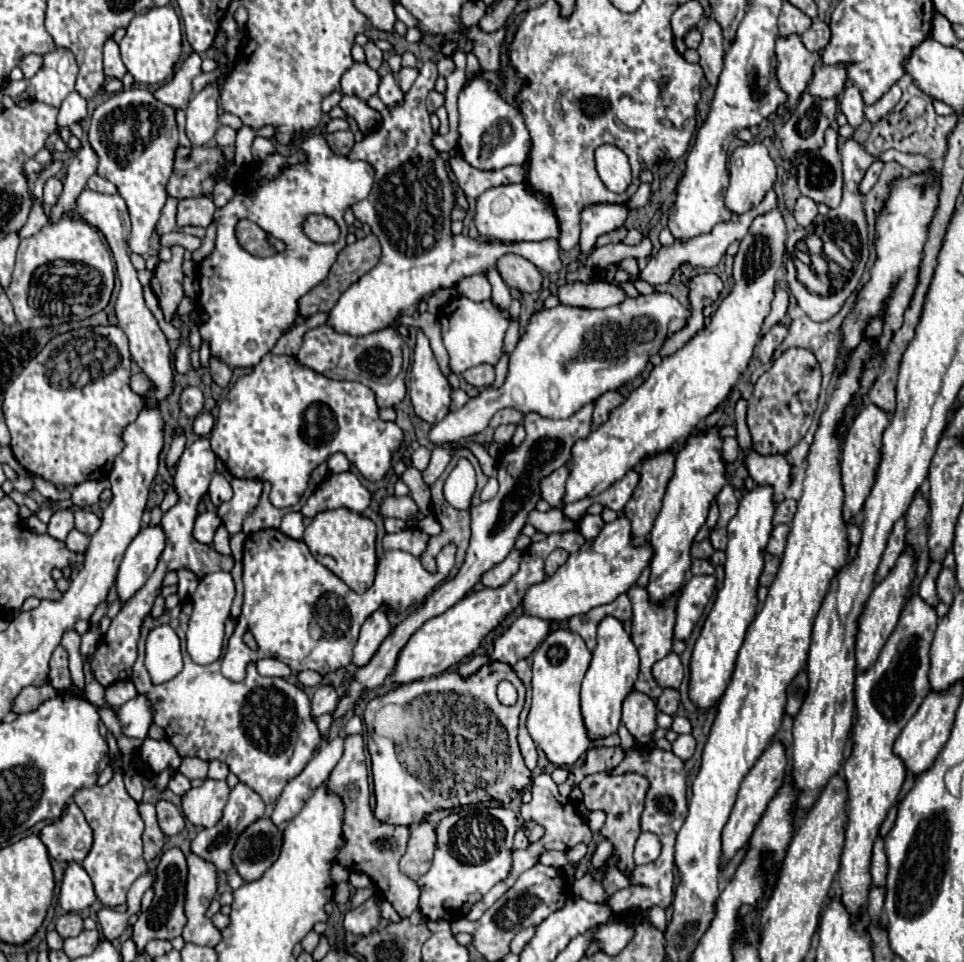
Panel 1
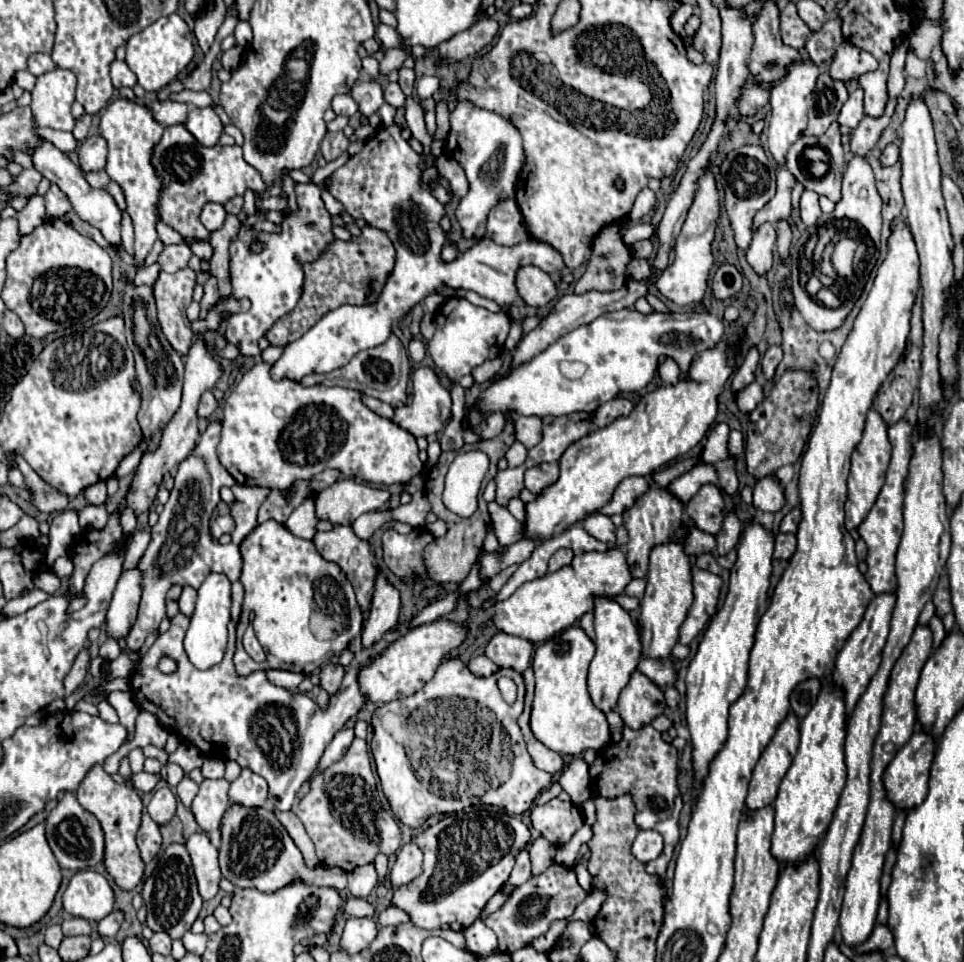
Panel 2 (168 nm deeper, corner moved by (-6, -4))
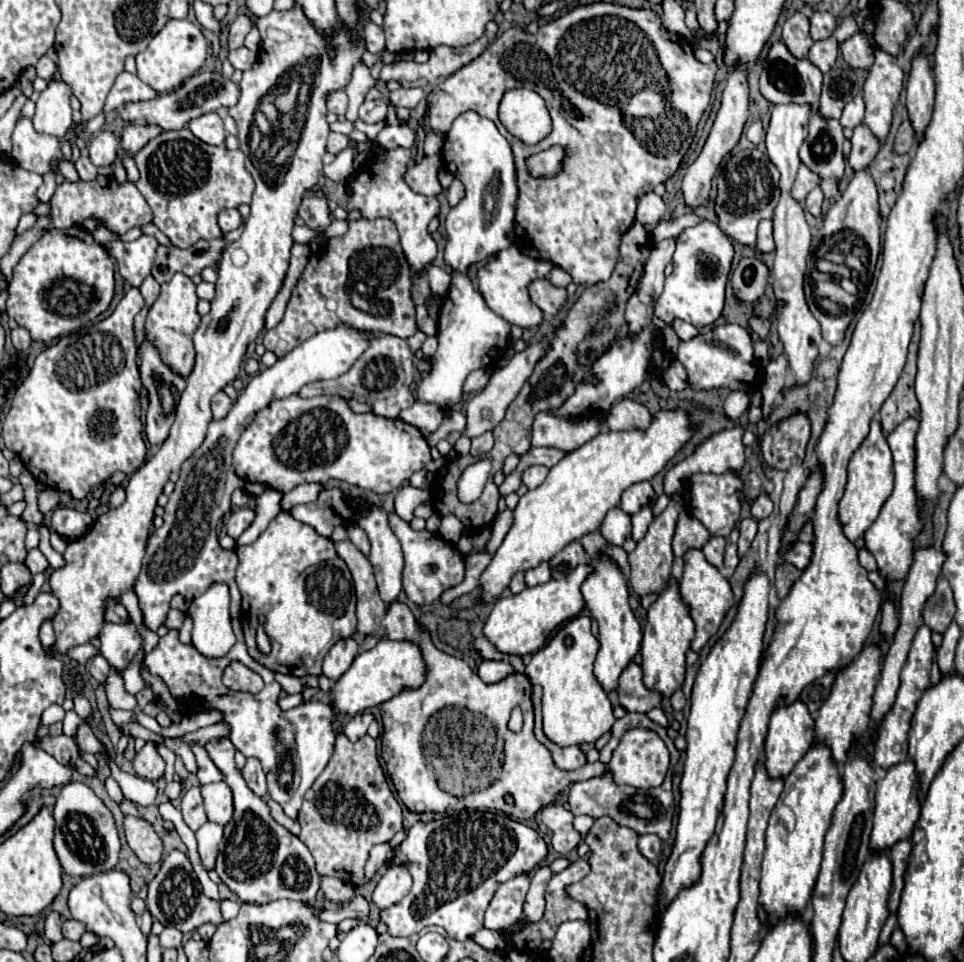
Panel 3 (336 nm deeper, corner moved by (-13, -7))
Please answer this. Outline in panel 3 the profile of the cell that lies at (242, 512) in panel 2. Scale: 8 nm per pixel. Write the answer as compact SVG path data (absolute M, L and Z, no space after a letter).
M274 490L262 494L262 496L256 496L256 508L254 508L256 518L254 518L252 526L236 540L238 546L240 544L252 544L268 528L268 524L274 520L274 516L282 510L280 508L280 498L282 498L282 494L274 492Z

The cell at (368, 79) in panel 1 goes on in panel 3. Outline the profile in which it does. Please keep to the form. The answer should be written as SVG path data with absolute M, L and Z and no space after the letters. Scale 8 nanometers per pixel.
M372 100L372 102L364 102L360 106L358 116L366 124L378 124L386 118L386 112L388 112L388 106L382 100Z

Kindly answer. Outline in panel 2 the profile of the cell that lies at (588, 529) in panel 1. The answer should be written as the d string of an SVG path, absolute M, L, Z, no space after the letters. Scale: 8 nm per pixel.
M589 515L589 517L585 517L583 527L595 539L599 539L599 541L603 541L607 545L615 543L615 525L611 523L611 519L607 515Z

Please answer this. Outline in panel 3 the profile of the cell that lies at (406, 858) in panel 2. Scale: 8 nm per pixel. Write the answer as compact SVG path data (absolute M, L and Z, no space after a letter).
M388 868L372 894L372 904L376 904L380 910L386 910L398 904L410 892L410 886L412 880L406 868Z

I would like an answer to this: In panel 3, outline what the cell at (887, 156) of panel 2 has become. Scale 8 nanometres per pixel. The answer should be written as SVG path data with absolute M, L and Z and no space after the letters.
M904 120L904 122L900 124L900 128L898 128L894 148L896 148L898 154L906 154L906 152L910 152L912 146L914 146L914 128L912 128L910 120Z

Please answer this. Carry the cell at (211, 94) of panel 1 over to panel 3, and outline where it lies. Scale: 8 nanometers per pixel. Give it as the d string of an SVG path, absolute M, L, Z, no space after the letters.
M210 112L206 116L198 116L198 120L192 120L190 130L196 138L200 138L206 144L214 144L214 146L224 144L224 138L226 138L222 118L216 112Z

